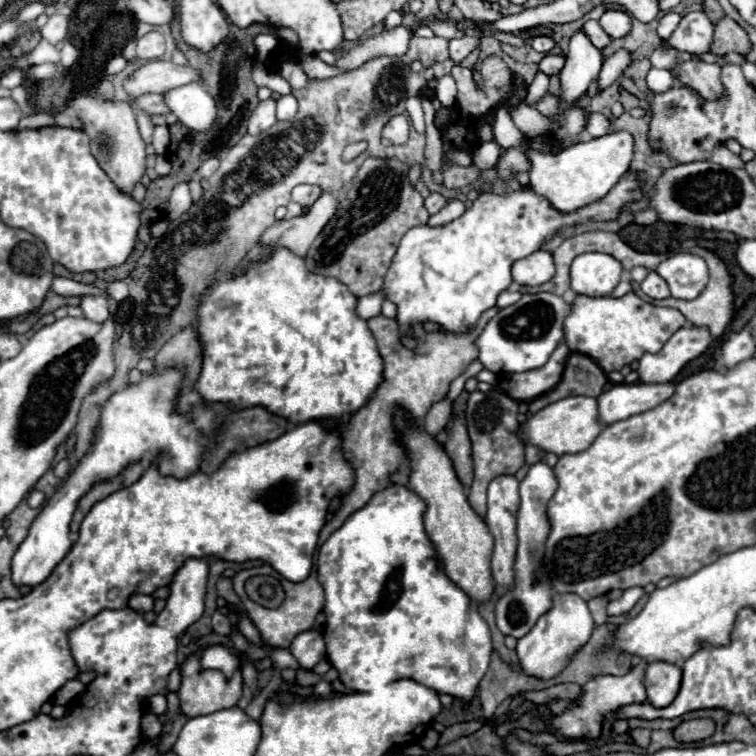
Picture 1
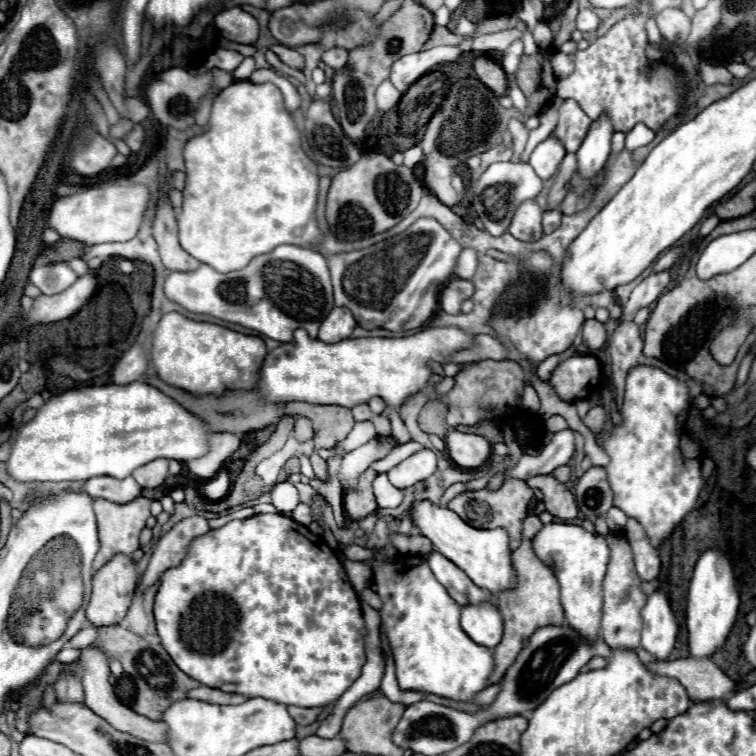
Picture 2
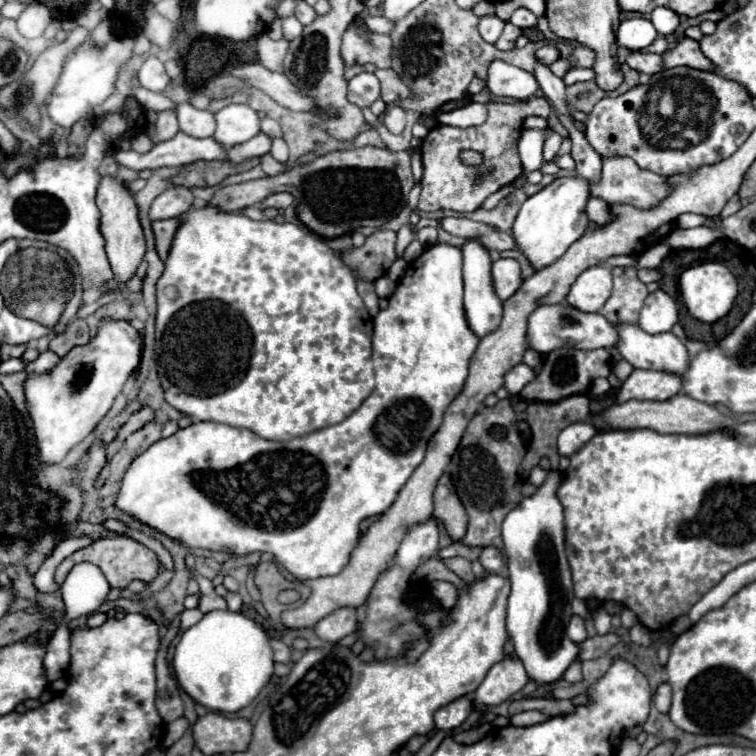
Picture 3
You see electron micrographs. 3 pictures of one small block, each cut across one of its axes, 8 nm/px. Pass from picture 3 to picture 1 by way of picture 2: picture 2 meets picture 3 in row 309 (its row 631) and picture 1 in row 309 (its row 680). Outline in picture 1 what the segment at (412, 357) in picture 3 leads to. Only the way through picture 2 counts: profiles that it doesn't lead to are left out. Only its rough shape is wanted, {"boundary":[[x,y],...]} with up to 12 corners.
{"boundary":[[636,172],[568,214],[530,188],[482,192],[404,234],[384,276],[404,332],[464,332],[516,260],[562,228],[618,220]]}

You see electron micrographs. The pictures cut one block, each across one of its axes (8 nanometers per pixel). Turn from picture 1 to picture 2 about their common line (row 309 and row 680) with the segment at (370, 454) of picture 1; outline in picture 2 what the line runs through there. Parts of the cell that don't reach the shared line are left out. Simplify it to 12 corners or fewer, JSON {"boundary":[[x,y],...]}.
{"boundary":[[524,520],[512,552],[518,588],[494,594],[504,636],[494,652],[498,682],[542,626],[562,626],[554,570],[532,550],[544,524]]}

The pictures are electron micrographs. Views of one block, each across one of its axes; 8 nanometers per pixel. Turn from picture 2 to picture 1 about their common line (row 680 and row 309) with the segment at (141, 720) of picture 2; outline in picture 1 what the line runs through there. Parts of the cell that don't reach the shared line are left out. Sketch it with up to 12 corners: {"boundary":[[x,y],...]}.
{"boundary":[[84,296],[82,312],[88,320],[106,322],[106,296]]}

